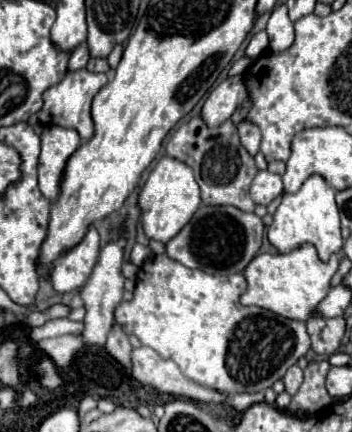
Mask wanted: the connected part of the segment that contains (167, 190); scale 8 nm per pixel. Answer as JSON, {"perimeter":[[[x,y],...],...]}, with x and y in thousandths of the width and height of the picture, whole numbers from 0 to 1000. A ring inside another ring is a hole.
{"perimeter":[[[466,361],[438,384],[415,426],[403,431],[392,468],[403,481],[403,523],[409,523],[415,546],[438,551],[449,560],[477,560],[517,532],[517,523],[528,523],[528,514],[540,514],[551,491],[563,486],[568,435],[563,435],[563,421],[557,421],[540,384],[528,384],[523,375],[511,375],[500,366]]]}

